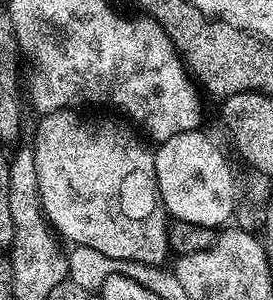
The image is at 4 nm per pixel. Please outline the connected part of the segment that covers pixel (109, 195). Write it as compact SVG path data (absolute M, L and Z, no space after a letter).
M72 108L59 109L56 113L47 113L40 118L41 122L37 125L37 143L33 147L33 153L31 153L31 159L35 163L35 172L37 172L37 182L39 183L39 191L41 192L41 207L45 211L45 216L52 228L57 230L63 237L64 235L70 240L73 245L86 245L87 247L95 247L95 251L103 251L103 255L113 258L114 262L121 263L121 261L129 261L132 257L137 257L141 253L141 249L137 244L145 237L145 228L149 225L149 220L156 215L157 209L159 213L159 194L157 191L157 158L155 156L154 150L151 148L148 149L131 130L128 129L125 125L120 125L117 121L112 121L111 118L105 117L102 121L92 121L89 117L84 117L83 114L77 113L81 111L74 111Z

